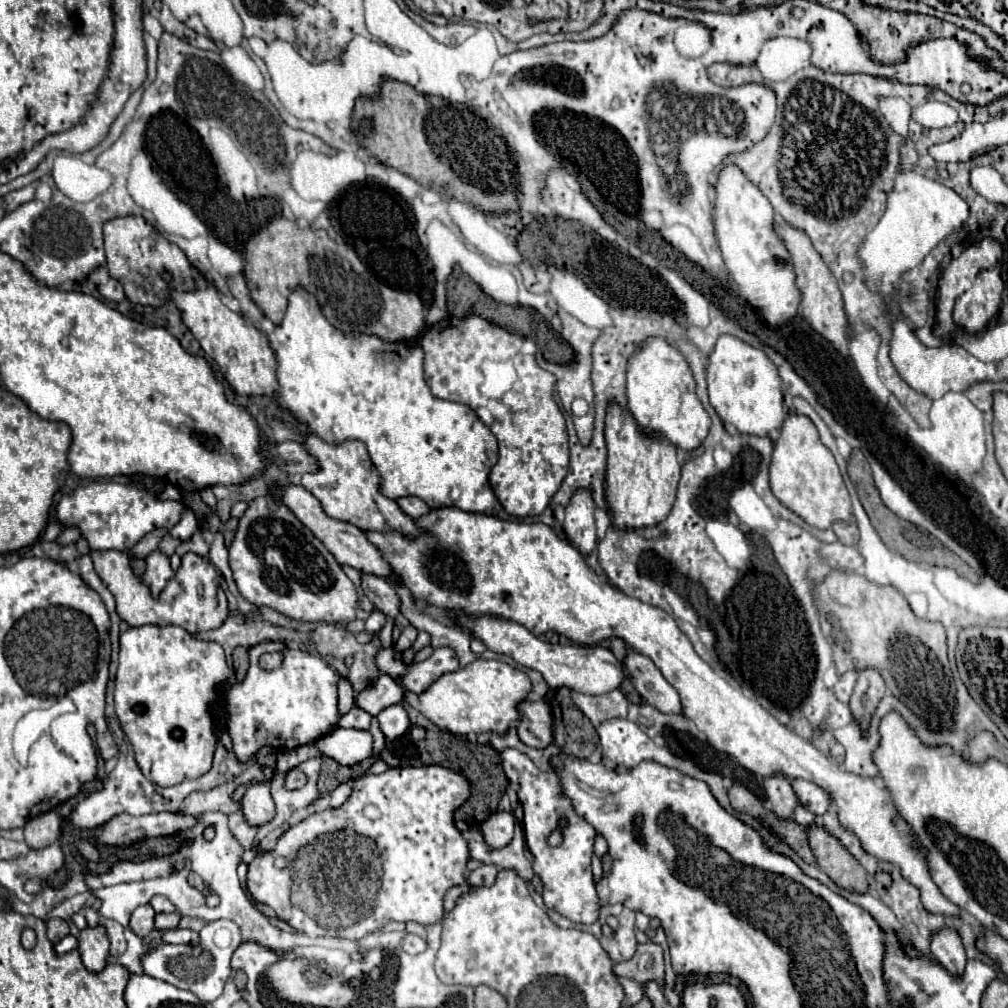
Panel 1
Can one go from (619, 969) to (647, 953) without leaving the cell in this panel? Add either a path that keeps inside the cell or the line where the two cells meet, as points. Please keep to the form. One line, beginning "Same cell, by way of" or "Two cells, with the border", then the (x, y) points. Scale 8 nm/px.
Same cell, by way of (633, 961)

